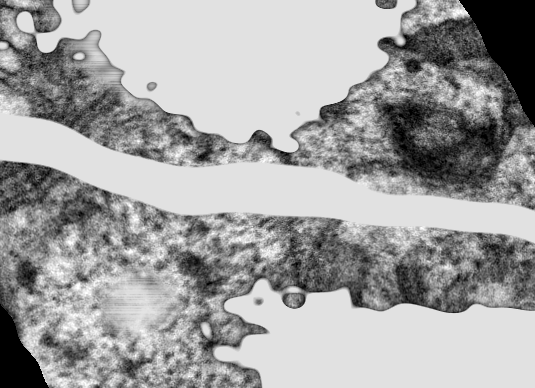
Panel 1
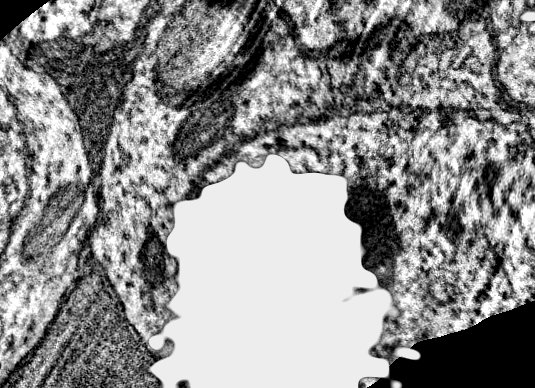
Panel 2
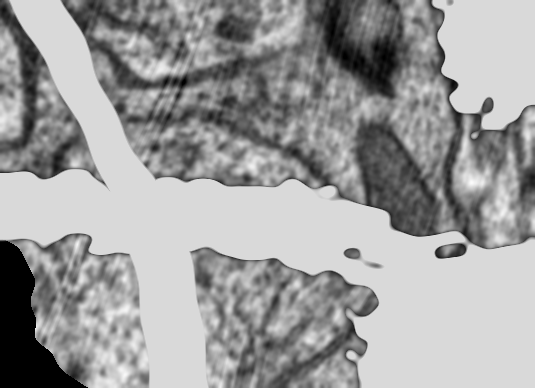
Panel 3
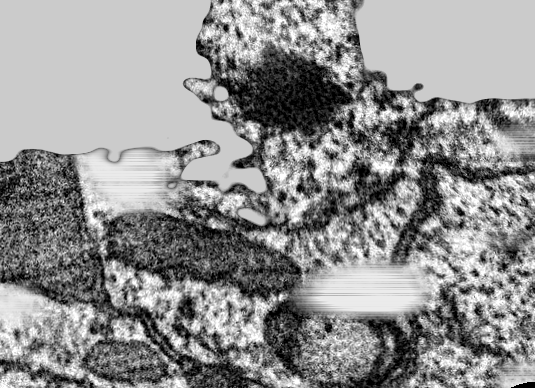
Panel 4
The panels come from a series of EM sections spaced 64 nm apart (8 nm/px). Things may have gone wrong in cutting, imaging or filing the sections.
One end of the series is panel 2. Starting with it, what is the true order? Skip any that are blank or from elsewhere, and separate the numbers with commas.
2, 4, 3, 1

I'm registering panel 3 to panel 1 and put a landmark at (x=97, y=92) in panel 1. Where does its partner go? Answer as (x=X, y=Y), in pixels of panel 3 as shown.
(x=307, y=370)

